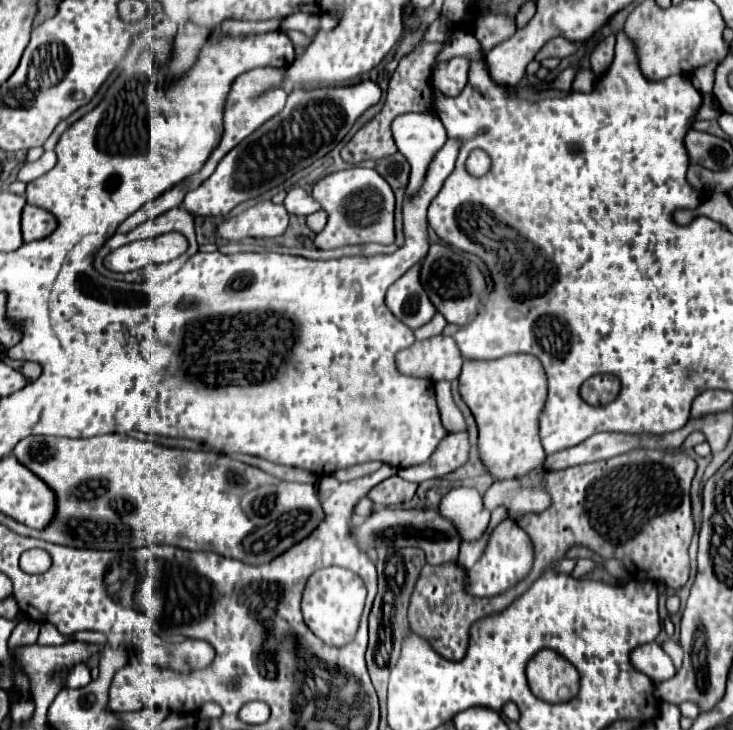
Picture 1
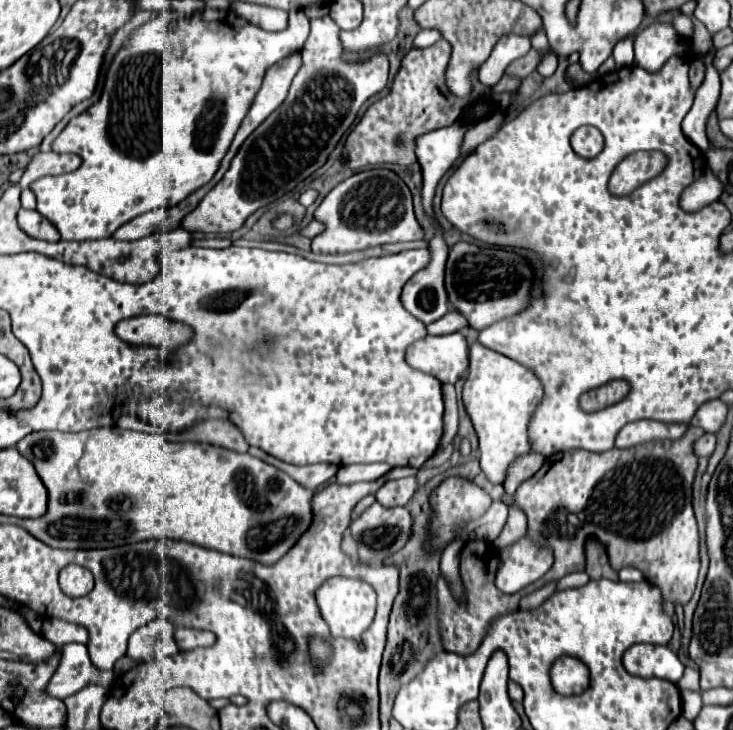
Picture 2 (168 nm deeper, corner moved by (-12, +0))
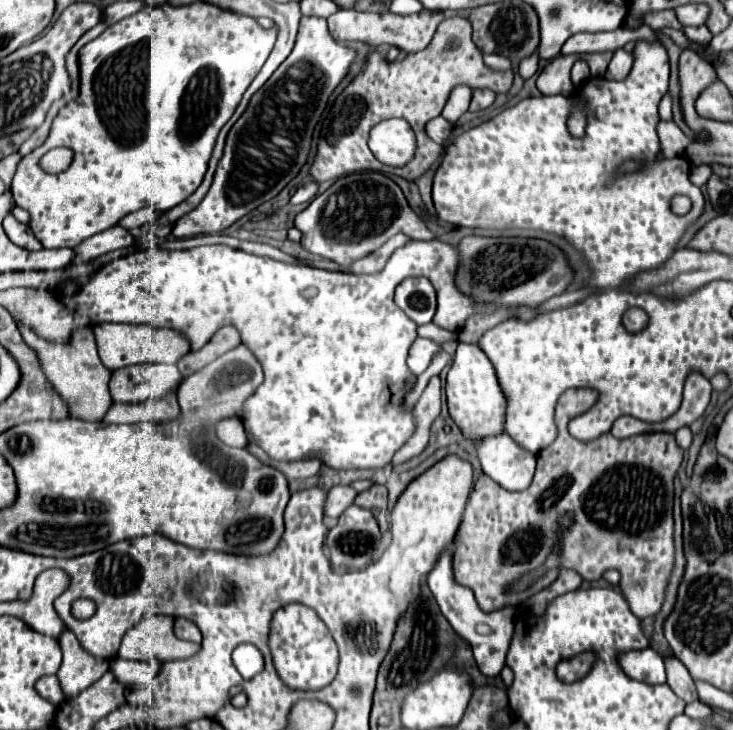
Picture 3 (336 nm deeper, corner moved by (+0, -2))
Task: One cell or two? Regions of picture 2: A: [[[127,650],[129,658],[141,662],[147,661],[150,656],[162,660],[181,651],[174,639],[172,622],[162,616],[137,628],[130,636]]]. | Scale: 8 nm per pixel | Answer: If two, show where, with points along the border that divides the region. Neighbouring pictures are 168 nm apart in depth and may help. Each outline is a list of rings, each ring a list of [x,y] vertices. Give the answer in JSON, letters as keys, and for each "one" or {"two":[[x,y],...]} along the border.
{"A":"one"}

